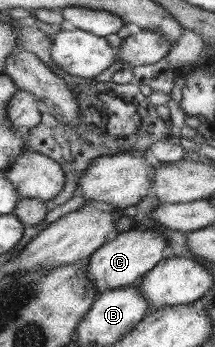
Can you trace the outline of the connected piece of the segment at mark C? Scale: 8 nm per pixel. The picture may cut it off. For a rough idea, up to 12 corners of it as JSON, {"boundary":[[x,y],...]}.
{"boundary":[[160,227],[115,233],[85,261],[96,293],[131,286],[168,254]]}

